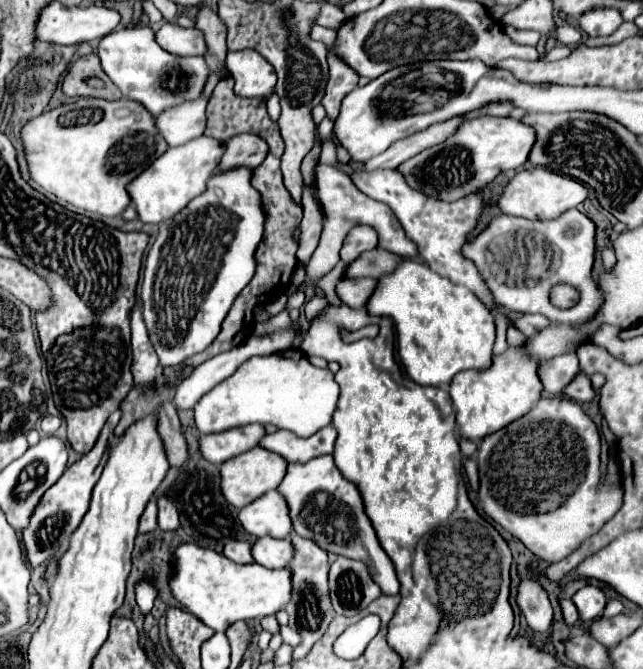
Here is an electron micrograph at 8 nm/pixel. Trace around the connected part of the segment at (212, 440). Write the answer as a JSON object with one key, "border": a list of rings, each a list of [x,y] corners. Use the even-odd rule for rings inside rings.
{"border":[[[244,425],[240,429],[228,429],[228,433],[214,433],[200,437],[202,457],[220,465],[240,453],[246,453],[260,445],[266,435],[262,425]]]}

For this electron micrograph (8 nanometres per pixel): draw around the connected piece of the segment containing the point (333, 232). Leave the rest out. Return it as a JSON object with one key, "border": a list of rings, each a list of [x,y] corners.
{"border":[[[318,163],[316,165],[316,189],[318,189],[318,197],[320,197],[320,203],[324,207],[326,219],[324,219],[324,231],[322,231],[320,243],[318,243],[318,247],[316,247],[310,263],[306,265],[310,281],[316,281],[318,277],[322,277],[324,273],[328,273],[340,261],[338,251],[342,247],[342,239],[358,223],[366,223],[366,225],[372,225],[372,227],[378,229],[378,237],[380,237],[378,245],[382,249],[390,249],[392,253],[402,255],[402,257],[410,257],[410,259],[418,257],[416,245],[404,235],[404,229],[398,223],[396,215],[384,203],[378,203],[378,201],[366,197],[364,193],[360,193],[346,173],[340,171],[340,169],[336,169],[334,165]]]}

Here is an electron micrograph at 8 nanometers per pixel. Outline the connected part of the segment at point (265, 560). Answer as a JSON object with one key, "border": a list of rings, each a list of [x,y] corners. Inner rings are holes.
{"border":[[[260,537],[252,545],[252,557],[256,563],[268,567],[268,569],[280,569],[286,567],[294,557],[294,545],[290,539],[272,539],[272,537]]]}

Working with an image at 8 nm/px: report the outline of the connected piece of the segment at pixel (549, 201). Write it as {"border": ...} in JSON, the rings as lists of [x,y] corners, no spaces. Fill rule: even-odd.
{"border":[[[536,166],[520,171],[510,179],[510,183],[504,187],[502,197],[498,199],[498,205],[506,215],[516,215],[526,219],[556,219],[568,209],[578,207],[586,199],[588,199],[588,189],[582,183],[558,175],[548,167]]]}

